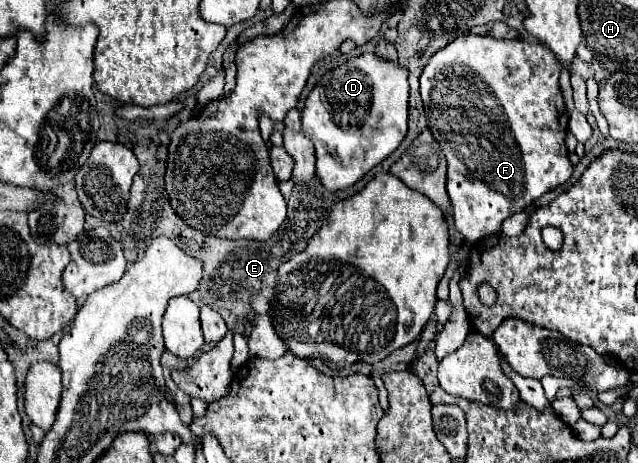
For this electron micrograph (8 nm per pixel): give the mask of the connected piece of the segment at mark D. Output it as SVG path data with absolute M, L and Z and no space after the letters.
M361 54L357 58L347 60L335 70L329 70L317 86L311 90L305 102L305 110L301 114L303 134L313 142L317 156L317 178L321 184L331 190L345 190L359 182L373 166L383 162L407 134L407 70L377 58L375 54Z

